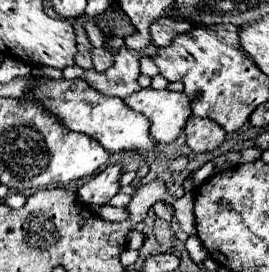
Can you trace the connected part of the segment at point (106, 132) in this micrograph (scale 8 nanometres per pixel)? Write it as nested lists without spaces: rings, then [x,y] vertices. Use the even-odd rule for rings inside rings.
[[[44,79],[42,87],[36,89],[34,93],[26,95],[26,99],[36,99],[44,103],[44,107],[58,115],[66,127],[72,131],[84,133],[92,139],[96,139],[108,153],[132,153],[142,161],[152,161],[158,159],[158,149],[156,141],[150,135],[150,121],[134,113],[130,107],[124,105],[122,99],[118,97],[106,97],[98,91],[94,91],[84,79]]]

